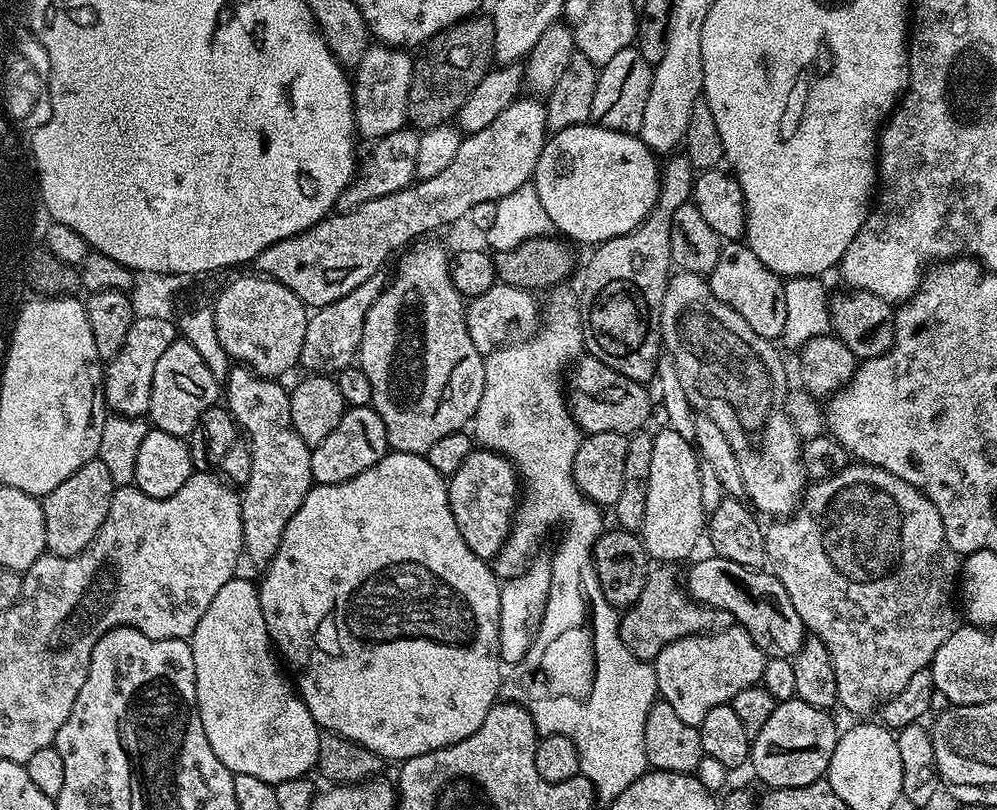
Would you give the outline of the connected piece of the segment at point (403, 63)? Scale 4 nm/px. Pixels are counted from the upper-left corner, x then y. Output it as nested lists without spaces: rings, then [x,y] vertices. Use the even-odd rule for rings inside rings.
[[[379,42],[373,43],[366,50],[362,62],[358,62],[352,80],[352,119],[363,139],[365,136],[368,142],[381,140],[386,134],[394,134],[394,130],[409,123],[408,91],[413,63],[413,57],[405,49],[389,48]]]

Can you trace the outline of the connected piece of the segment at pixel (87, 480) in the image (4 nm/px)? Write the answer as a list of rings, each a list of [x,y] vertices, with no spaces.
[[[98,458],[78,466],[78,470],[74,470],[74,474],[70,474],[70,478],[62,482],[62,486],[54,486],[54,490],[42,500],[46,518],[45,549],[53,556],[78,556],[86,551],[90,542],[94,542],[102,522],[106,522],[106,514],[110,514],[110,502],[114,498],[117,487],[114,478],[110,478],[110,470],[106,470],[106,465]]]

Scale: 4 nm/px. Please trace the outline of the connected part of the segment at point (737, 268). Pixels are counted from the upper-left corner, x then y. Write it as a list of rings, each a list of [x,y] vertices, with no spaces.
[[[725,243],[718,254],[718,266],[714,266],[707,281],[714,298],[726,302],[730,310],[742,314],[746,326],[750,326],[754,334],[773,342],[781,339],[786,321],[785,281],[776,272],[762,266],[758,254],[754,254],[747,243]]]

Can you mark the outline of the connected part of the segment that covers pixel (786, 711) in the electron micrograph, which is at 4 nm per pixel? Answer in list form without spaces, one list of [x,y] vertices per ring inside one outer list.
[[[798,699],[779,701],[766,726],[750,740],[750,768],[769,789],[810,786],[821,779],[830,766],[838,737],[836,724],[823,708],[810,706]]]

